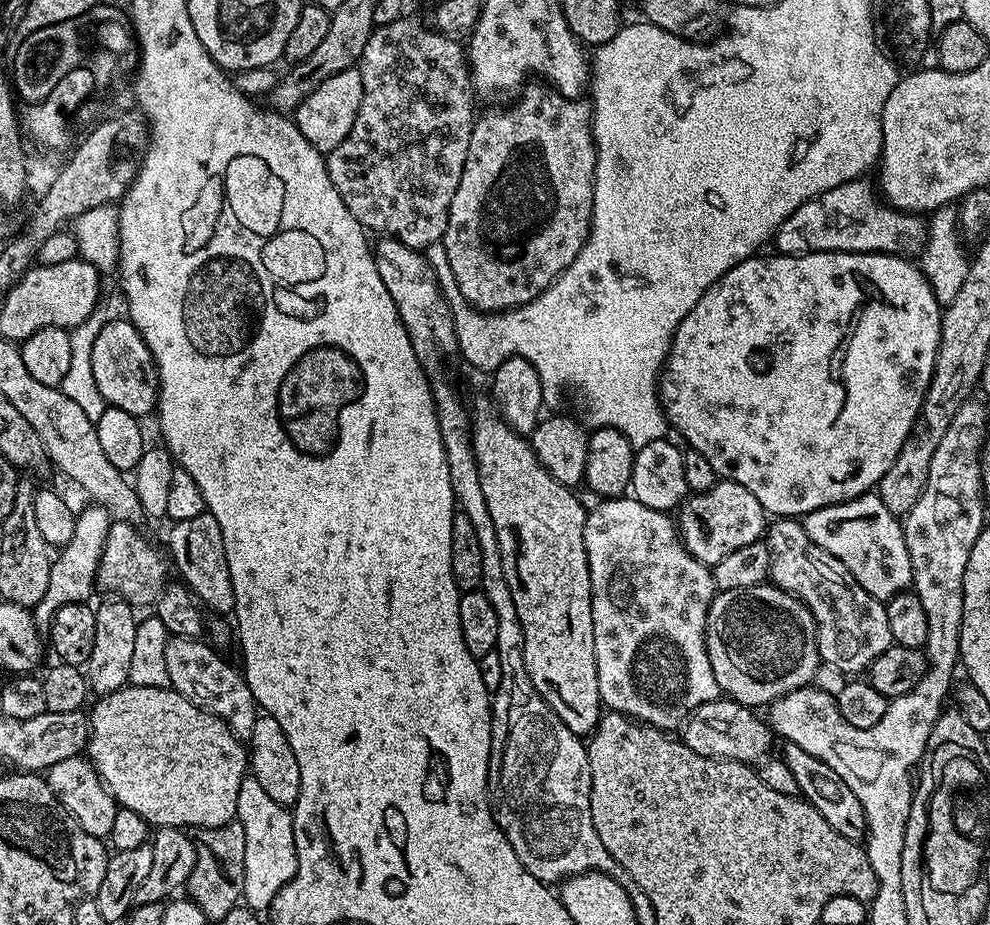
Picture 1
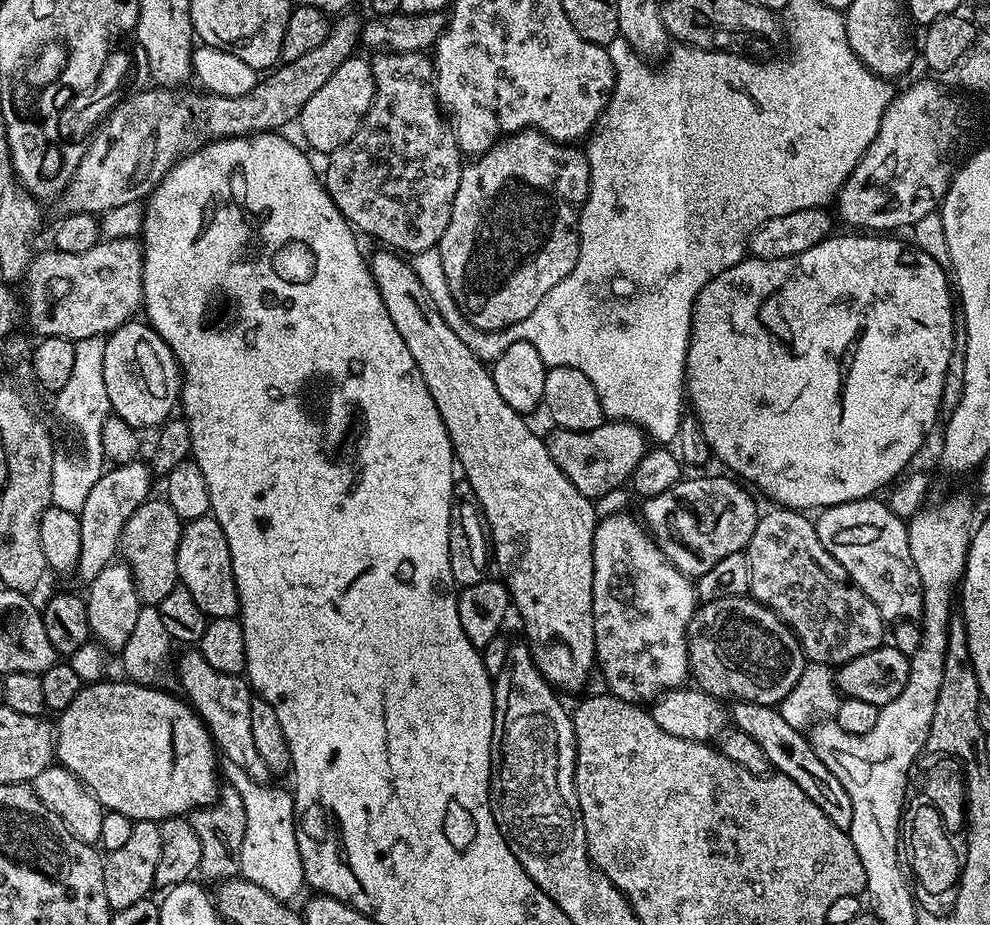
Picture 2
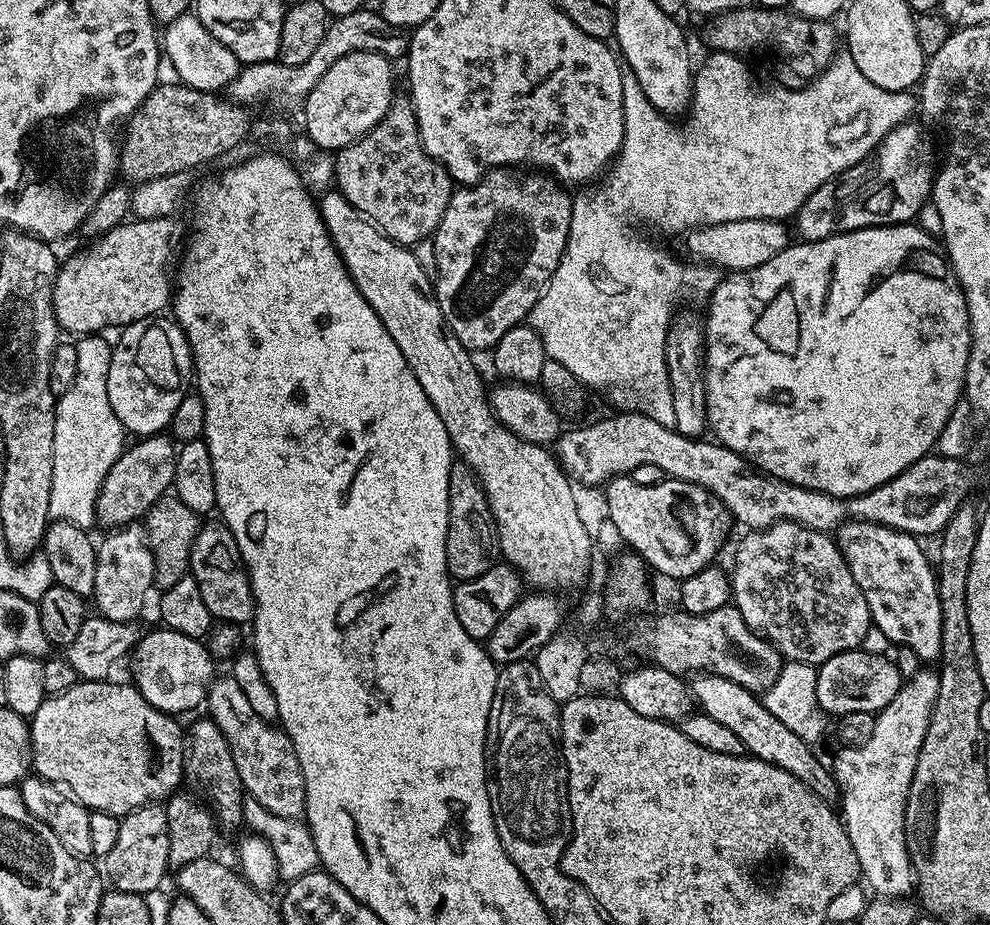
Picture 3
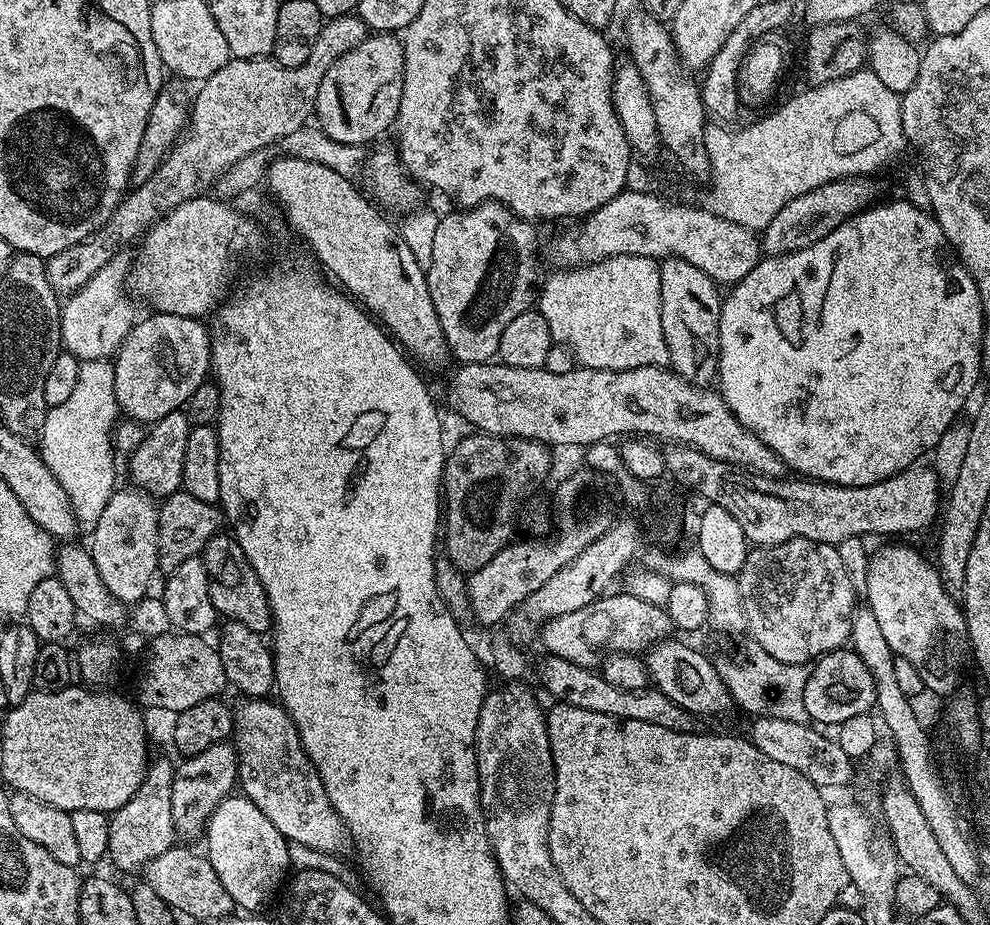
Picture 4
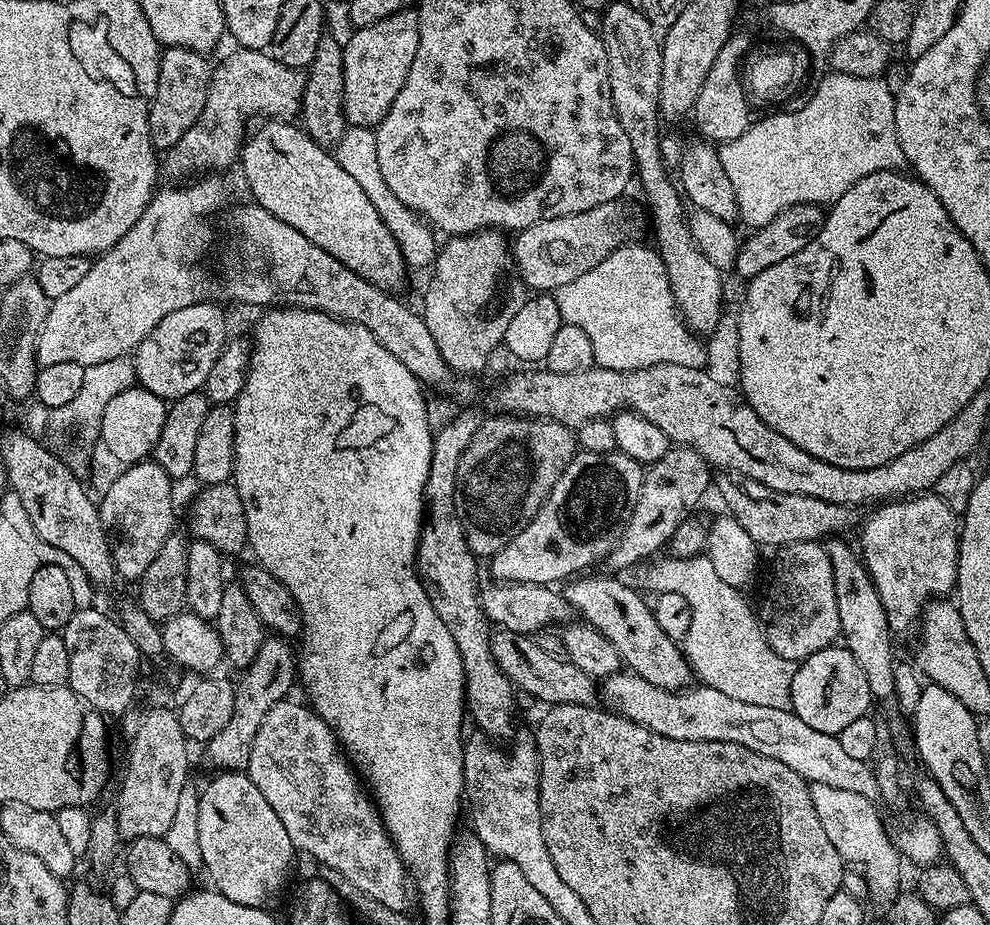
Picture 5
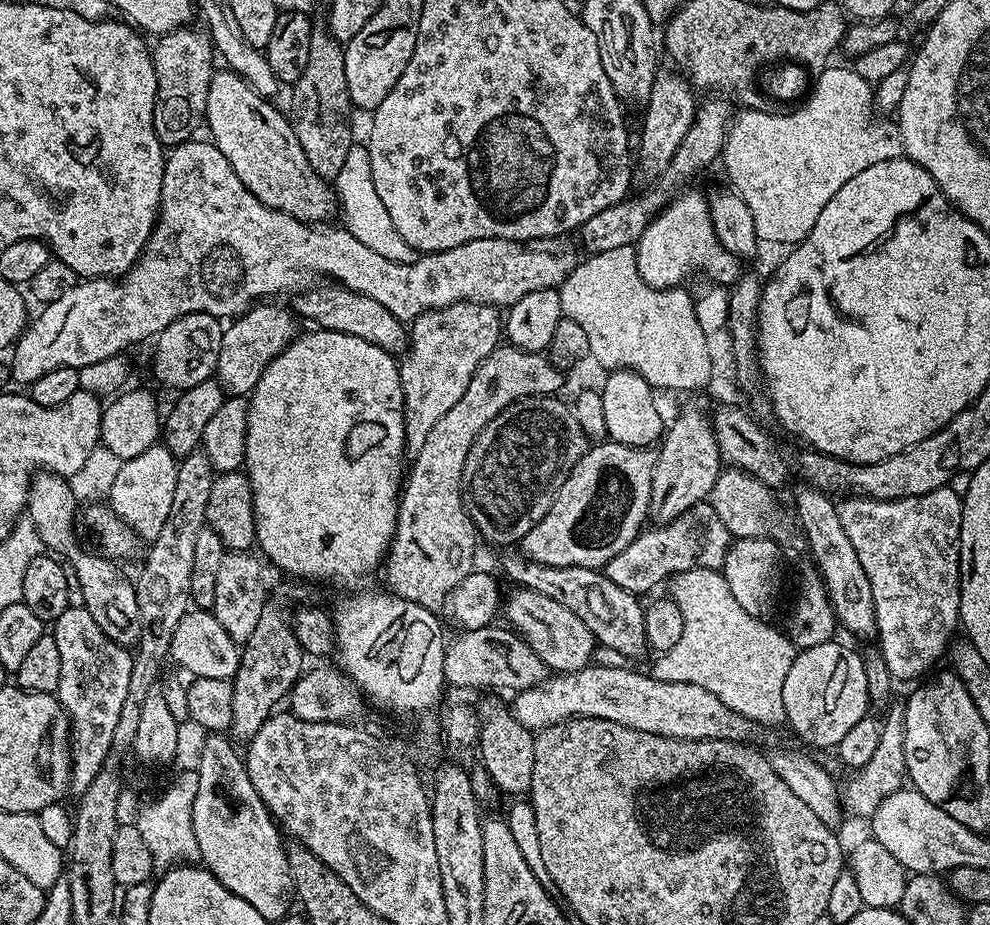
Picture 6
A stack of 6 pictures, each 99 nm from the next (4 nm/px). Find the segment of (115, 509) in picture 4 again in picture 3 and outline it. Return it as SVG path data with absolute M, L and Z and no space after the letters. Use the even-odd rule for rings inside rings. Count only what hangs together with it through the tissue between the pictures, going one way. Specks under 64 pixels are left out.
M139 523L109 531L104 541L96 548L96 570L92 596L96 600L95 610L101 617L114 622L135 621L144 608L148 591L153 591L156 567L152 550Z

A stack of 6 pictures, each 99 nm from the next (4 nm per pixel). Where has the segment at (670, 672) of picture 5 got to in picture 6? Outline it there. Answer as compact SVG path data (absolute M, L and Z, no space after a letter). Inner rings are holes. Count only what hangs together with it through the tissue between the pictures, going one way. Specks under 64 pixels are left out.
M523 554L508 556L504 560L504 572L513 581L513 585L529 588L538 594L546 594L546 598L554 598L566 610L571 610L590 626L597 645L610 650L618 650L625 658L640 656L649 651L646 642L646 626L644 625L643 603L639 604L637 593L622 590L622 586L614 586L603 571L595 568L555 568L542 566L529 560Z

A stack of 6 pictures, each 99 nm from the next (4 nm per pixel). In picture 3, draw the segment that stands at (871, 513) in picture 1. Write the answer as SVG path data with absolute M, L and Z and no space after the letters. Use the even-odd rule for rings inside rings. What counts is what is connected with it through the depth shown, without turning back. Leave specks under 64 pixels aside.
M850 520L847 524L841 524L835 529L834 539L850 566L850 574L854 574L854 582L858 582L858 590L862 590L862 598L866 598L875 631L893 640L893 645L914 650L921 662L939 661L942 650L942 606L938 606L934 564L930 556L928 560L924 553L920 545L923 543L909 532L898 532L895 528L871 524L865 520Z

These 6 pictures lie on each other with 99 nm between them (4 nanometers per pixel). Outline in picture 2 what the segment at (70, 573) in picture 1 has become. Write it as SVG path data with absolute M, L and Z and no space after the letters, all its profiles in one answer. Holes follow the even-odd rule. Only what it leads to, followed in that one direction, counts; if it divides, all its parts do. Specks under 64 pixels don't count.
M139 459L130 461L128 464L118 464L101 472L98 482L90 489L90 495L86 497L86 503L79 512L82 528L82 548L74 571L75 578L81 580L84 586L92 584L98 574L107 564L117 559L120 547L120 535L130 522L130 514L138 510L144 501L149 499L154 481L154 473L147 463L140 464Z

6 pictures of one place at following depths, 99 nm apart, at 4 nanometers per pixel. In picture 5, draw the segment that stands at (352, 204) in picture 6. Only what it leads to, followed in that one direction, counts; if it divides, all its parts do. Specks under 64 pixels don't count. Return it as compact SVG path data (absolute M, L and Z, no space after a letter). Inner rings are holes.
M348 126L337 143L334 145L334 155L338 166L342 166L342 170L346 170L346 174L358 182L358 186L366 193L366 198L373 203L380 216L382 222L388 228L390 234L397 242L404 255L405 263L409 269L424 268L435 261L438 251L438 240L434 235L433 229L416 213L411 212L406 205L398 202L398 198L390 190L390 186L386 186L386 180L382 178L382 172L378 170L378 150L376 149L376 134L371 128L354 128Z

